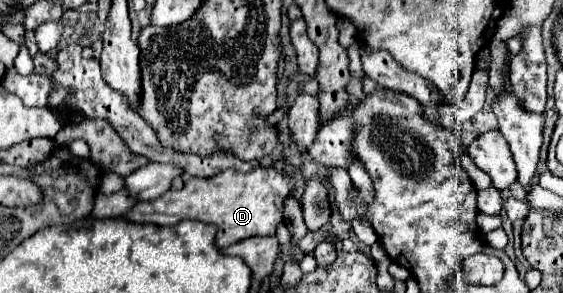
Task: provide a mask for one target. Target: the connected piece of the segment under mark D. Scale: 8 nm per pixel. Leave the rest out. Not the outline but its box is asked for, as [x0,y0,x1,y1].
[125,165,295,249]

